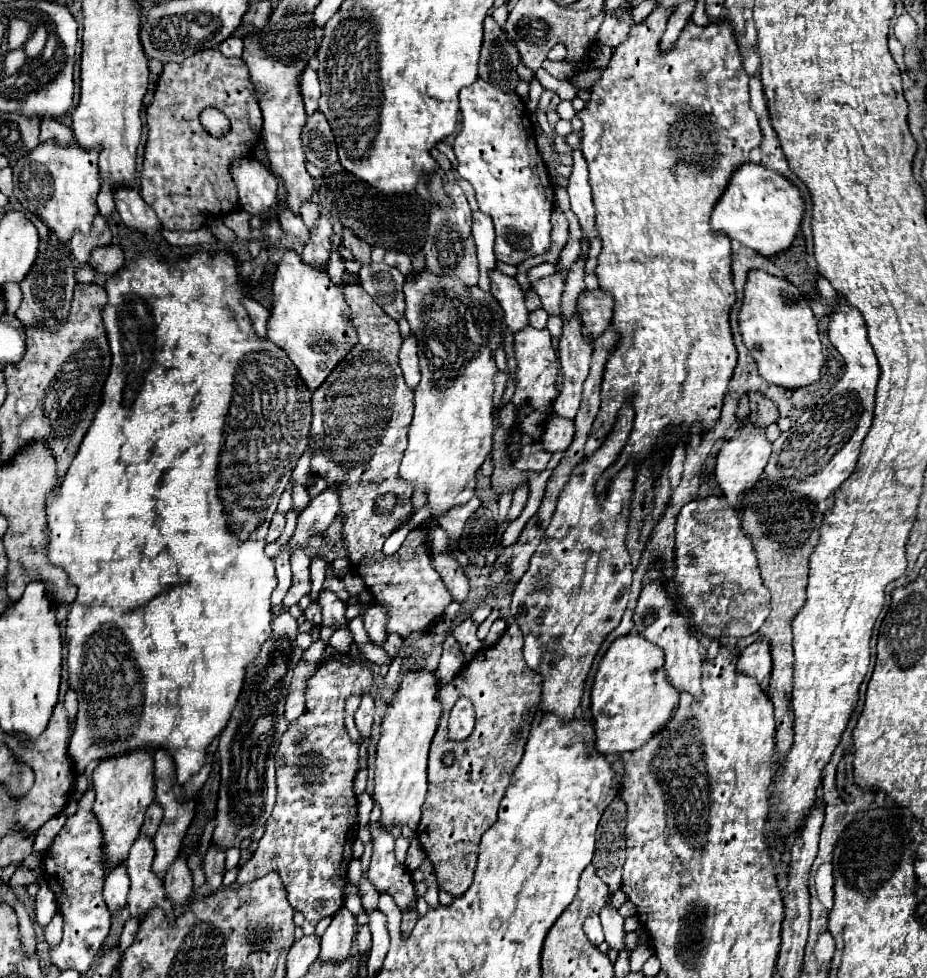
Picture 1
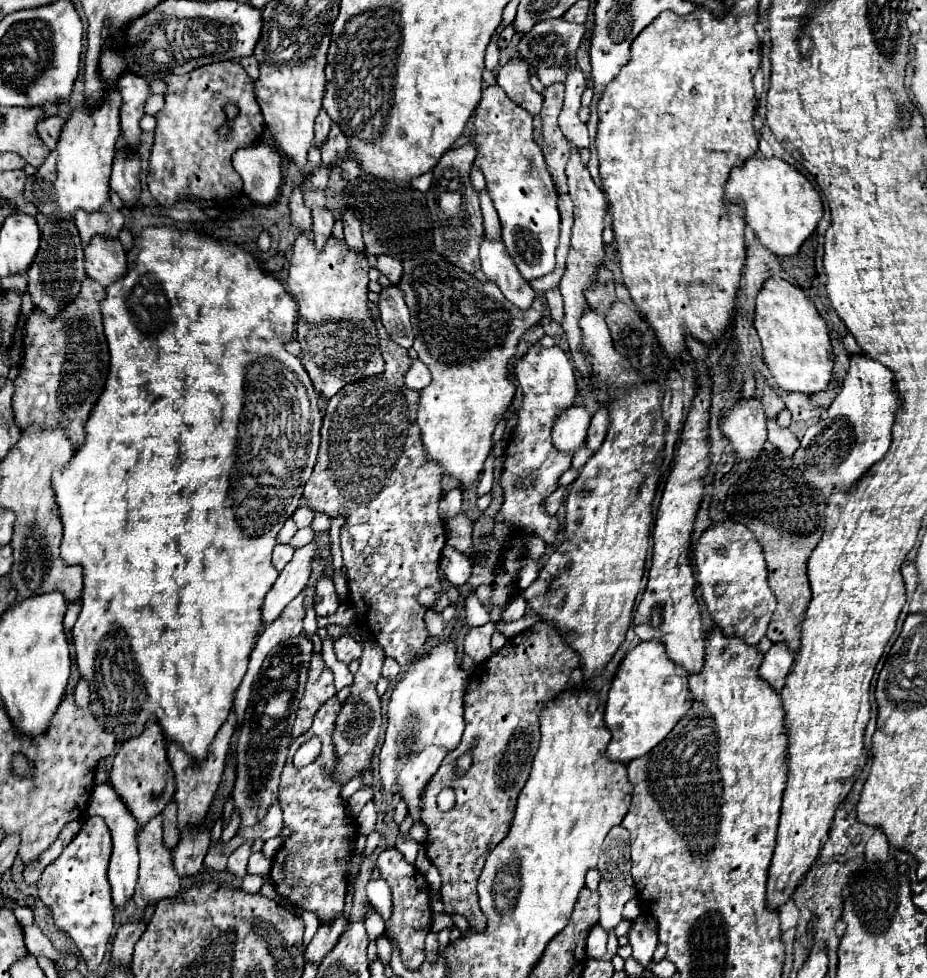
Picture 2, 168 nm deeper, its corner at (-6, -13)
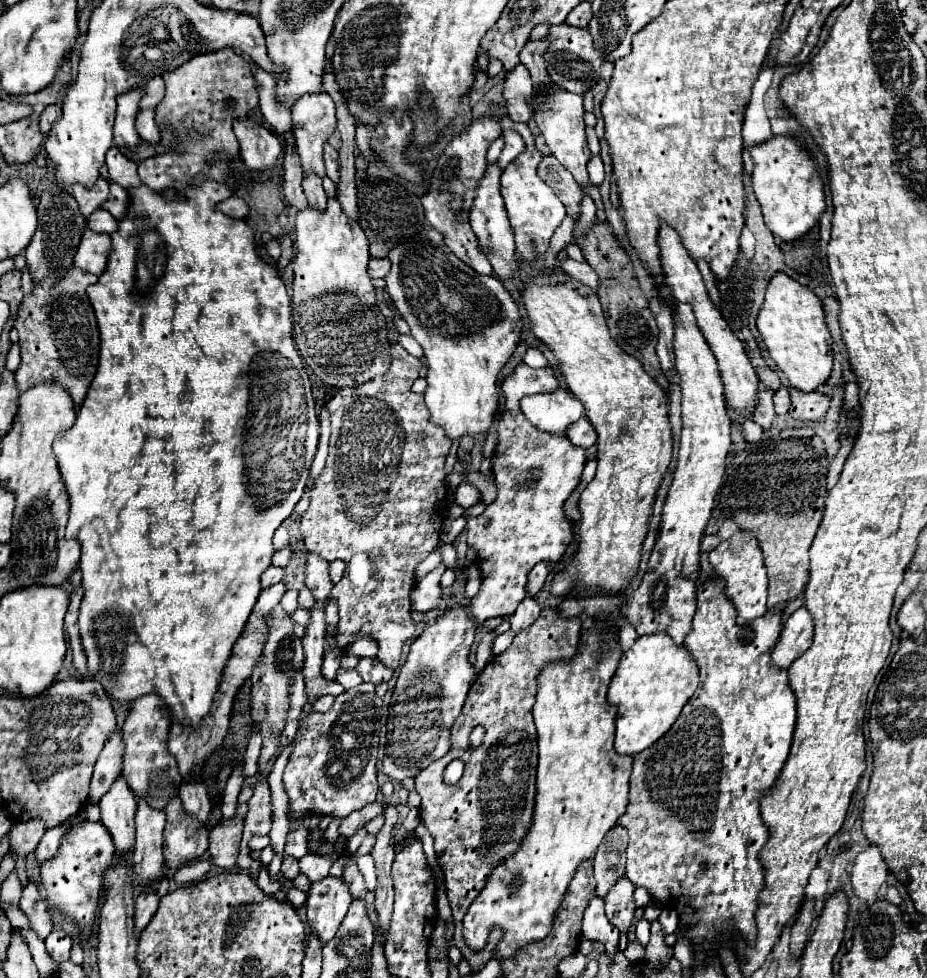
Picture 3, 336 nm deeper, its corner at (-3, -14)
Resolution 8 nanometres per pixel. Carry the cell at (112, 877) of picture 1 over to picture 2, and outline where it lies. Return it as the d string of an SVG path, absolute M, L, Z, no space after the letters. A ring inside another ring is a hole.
M96 784L94 786L92 796L88 800L88 806L86 806L86 814L88 816L102 816L106 820L110 832L112 832L114 850L112 850L112 858L110 858L108 880L110 880L110 886L112 886L112 902L114 902L116 908L122 908L126 902L132 900L136 880L138 880L138 850L136 850L138 824L132 818L132 814L128 814L128 808L120 802L120 798L116 798L116 792L108 784Z

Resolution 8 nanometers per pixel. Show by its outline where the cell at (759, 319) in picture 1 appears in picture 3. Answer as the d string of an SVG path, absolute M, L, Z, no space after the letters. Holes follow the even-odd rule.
M777 273L767 287L763 307L757 315L757 329L767 345L769 355L775 359L791 387L801 391L815 391L829 379L833 367L831 335L825 323L823 301L813 291L789 275Z

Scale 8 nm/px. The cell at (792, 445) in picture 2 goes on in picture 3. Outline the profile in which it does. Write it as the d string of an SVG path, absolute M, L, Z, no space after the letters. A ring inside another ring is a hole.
M759 381L759 389L757 389L757 403L755 403L753 421L759 423L761 427L771 425L771 421L773 421L773 417L775 417L771 397L773 397L773 391L767 389L767 385L763 385L763 383Z

